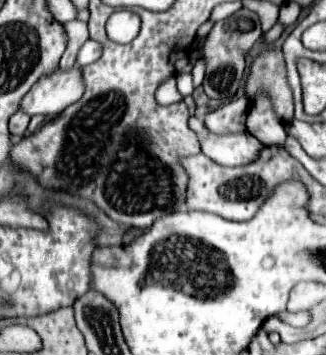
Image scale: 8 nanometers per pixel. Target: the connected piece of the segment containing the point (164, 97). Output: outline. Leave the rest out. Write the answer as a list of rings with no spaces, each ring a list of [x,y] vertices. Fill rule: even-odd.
[[[175,77],[173,79],[167,79],[165,83],[161,83],[161,87],[157,89],[157,101],[161,105],[171,105],[171,103],[177,103],[181,101],[183,97],[179,95],[177,91],[177,85],[175,85]]]

